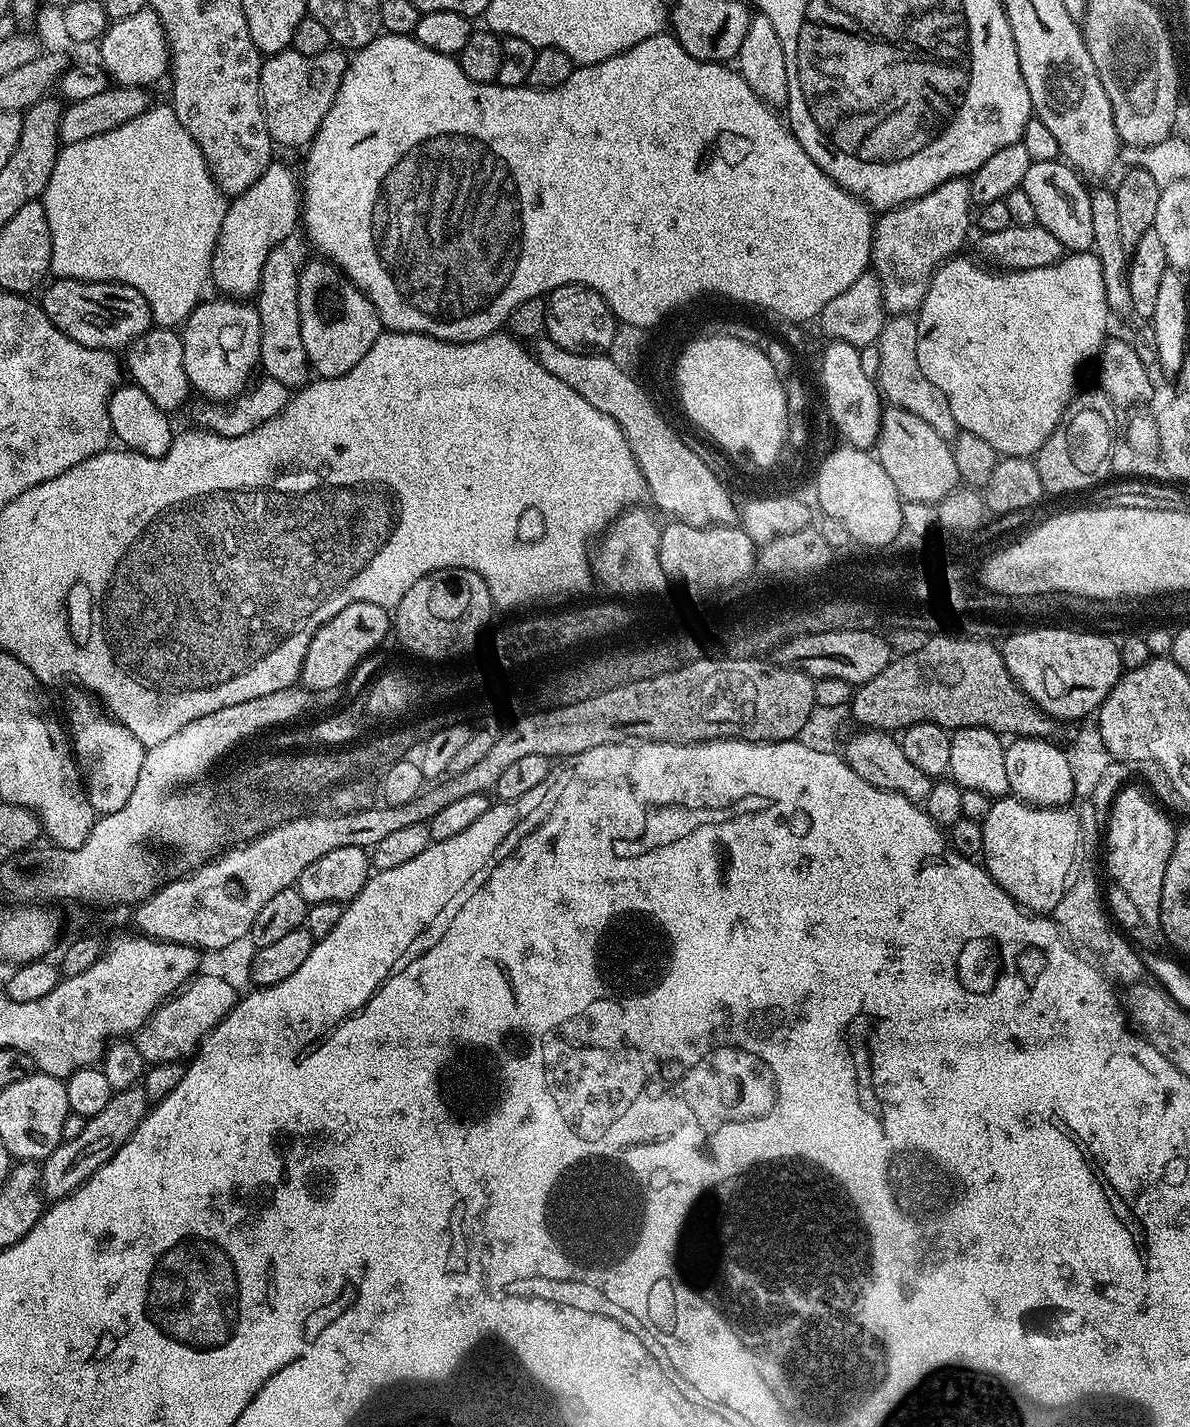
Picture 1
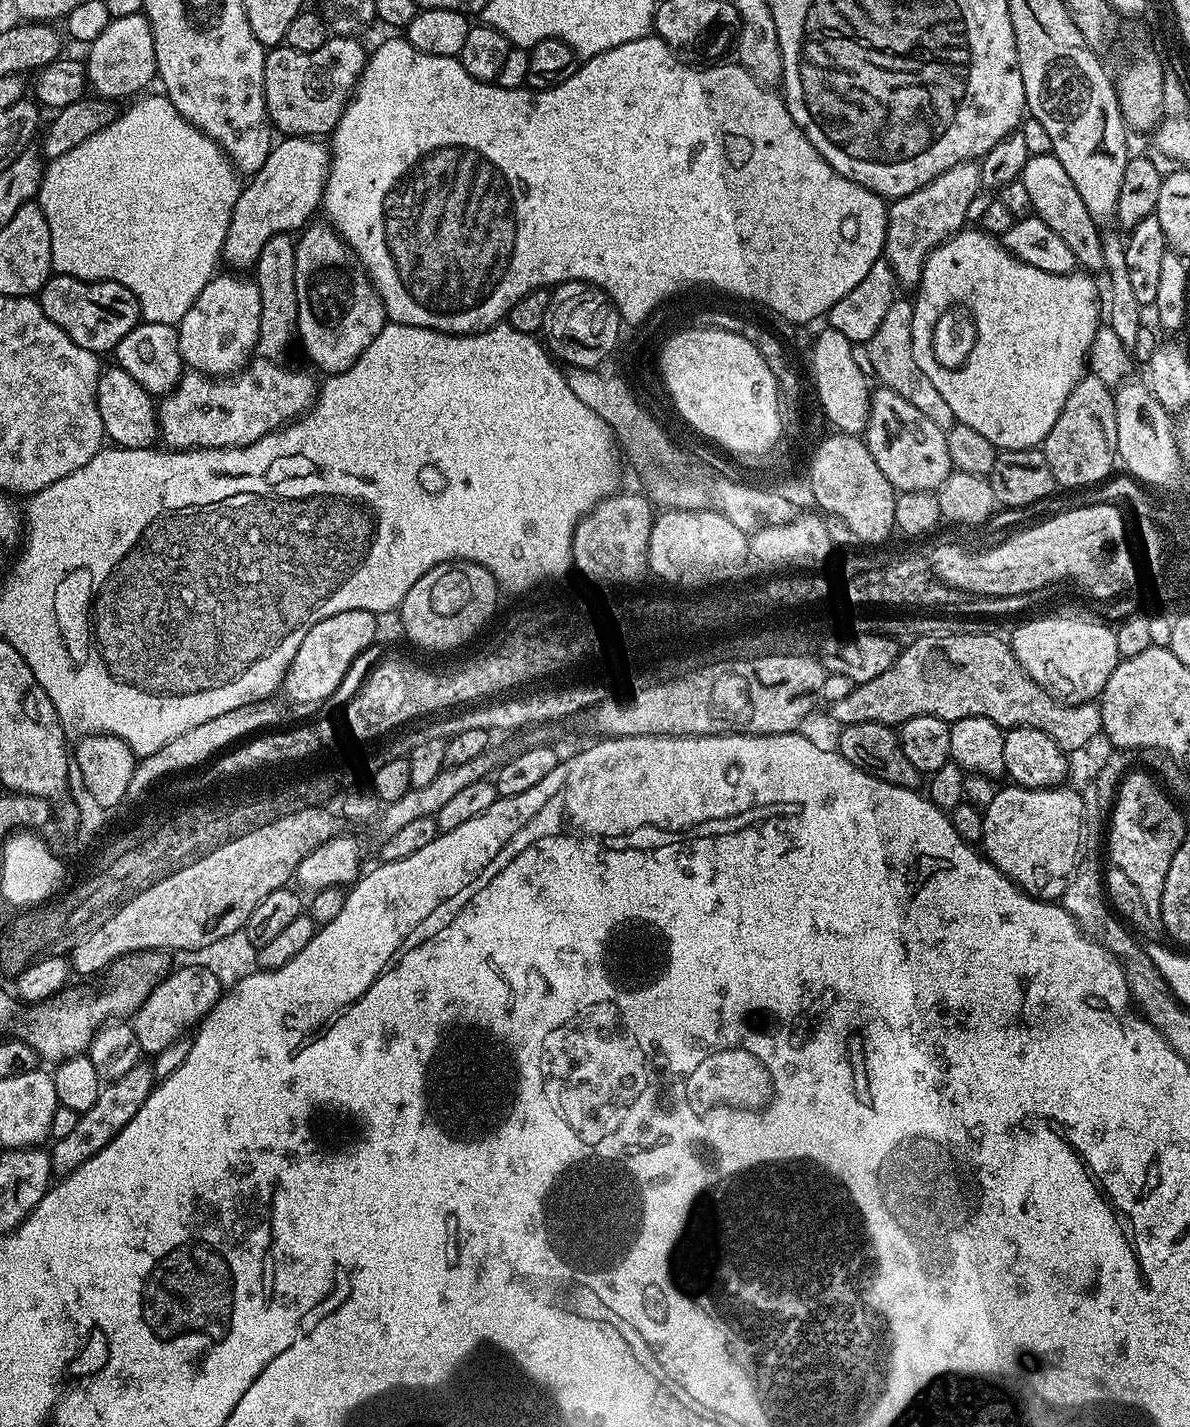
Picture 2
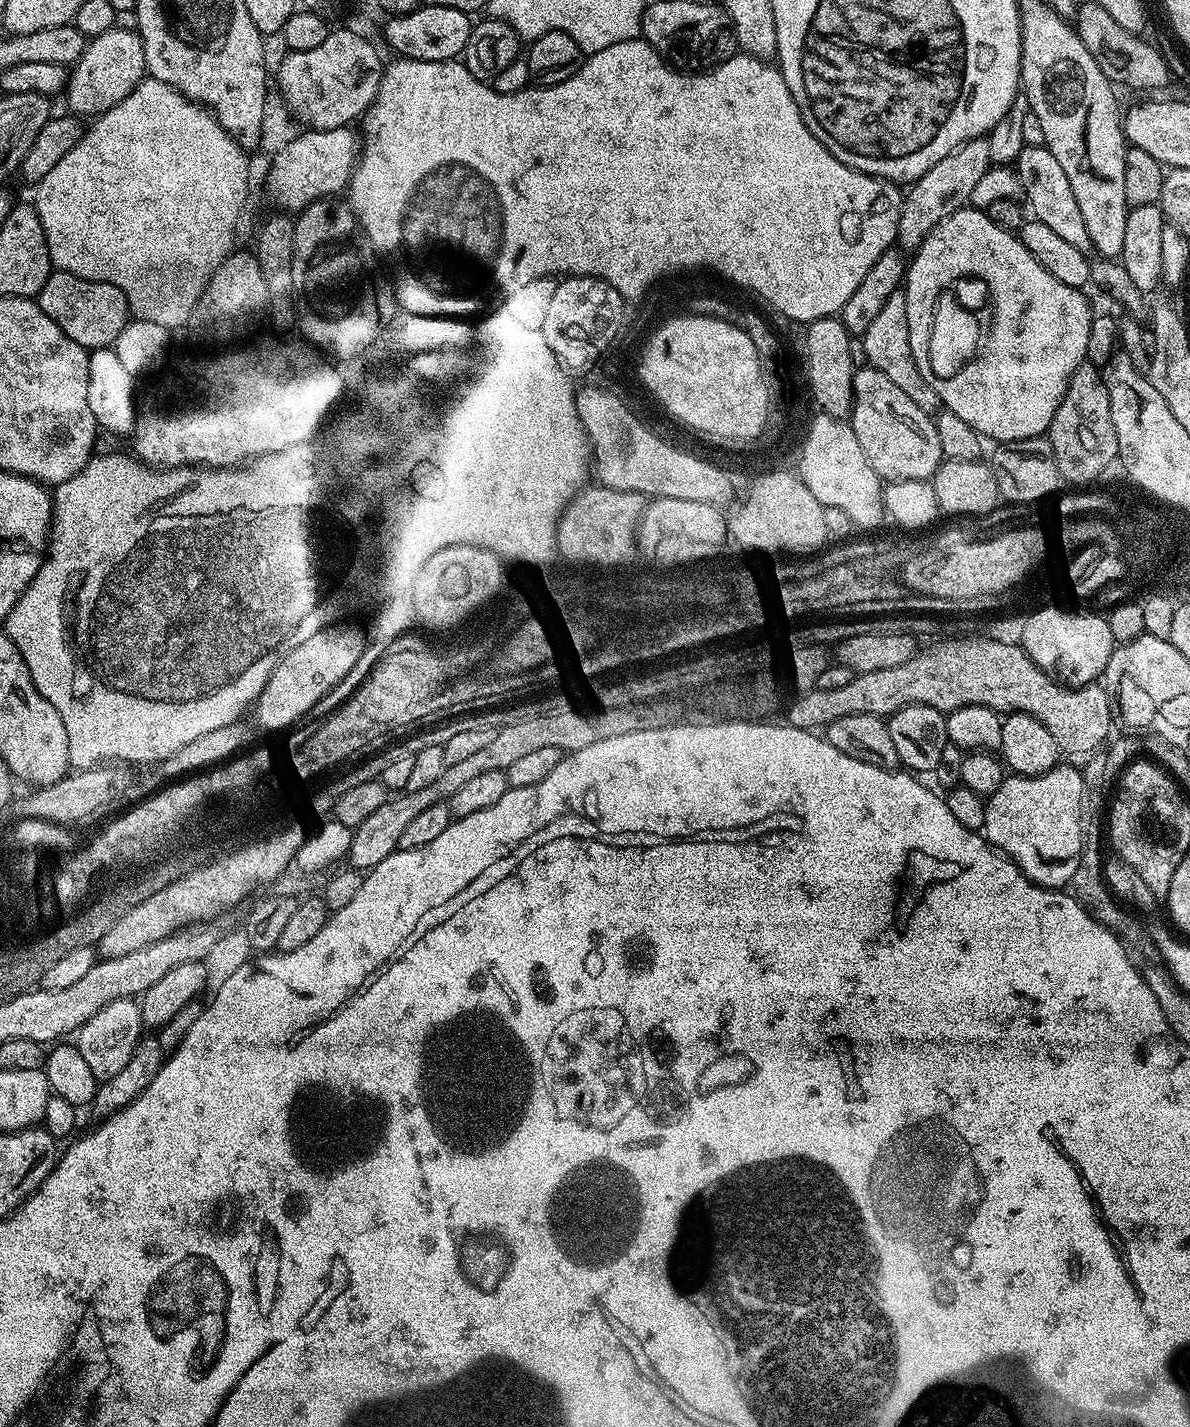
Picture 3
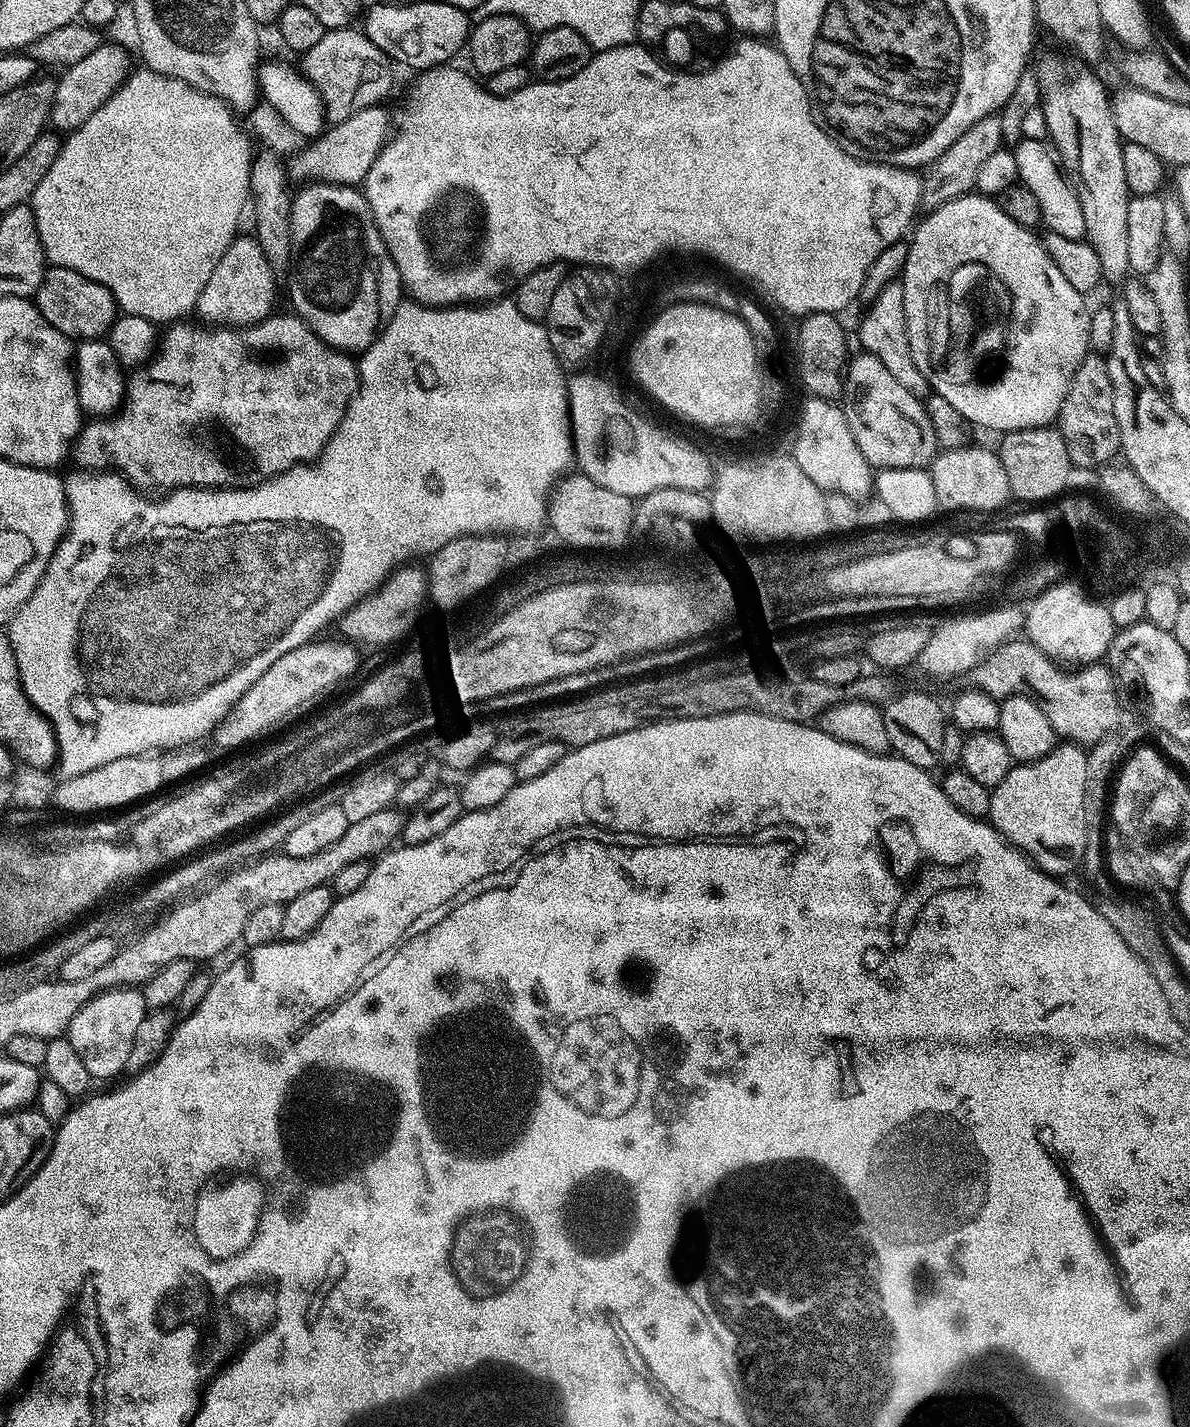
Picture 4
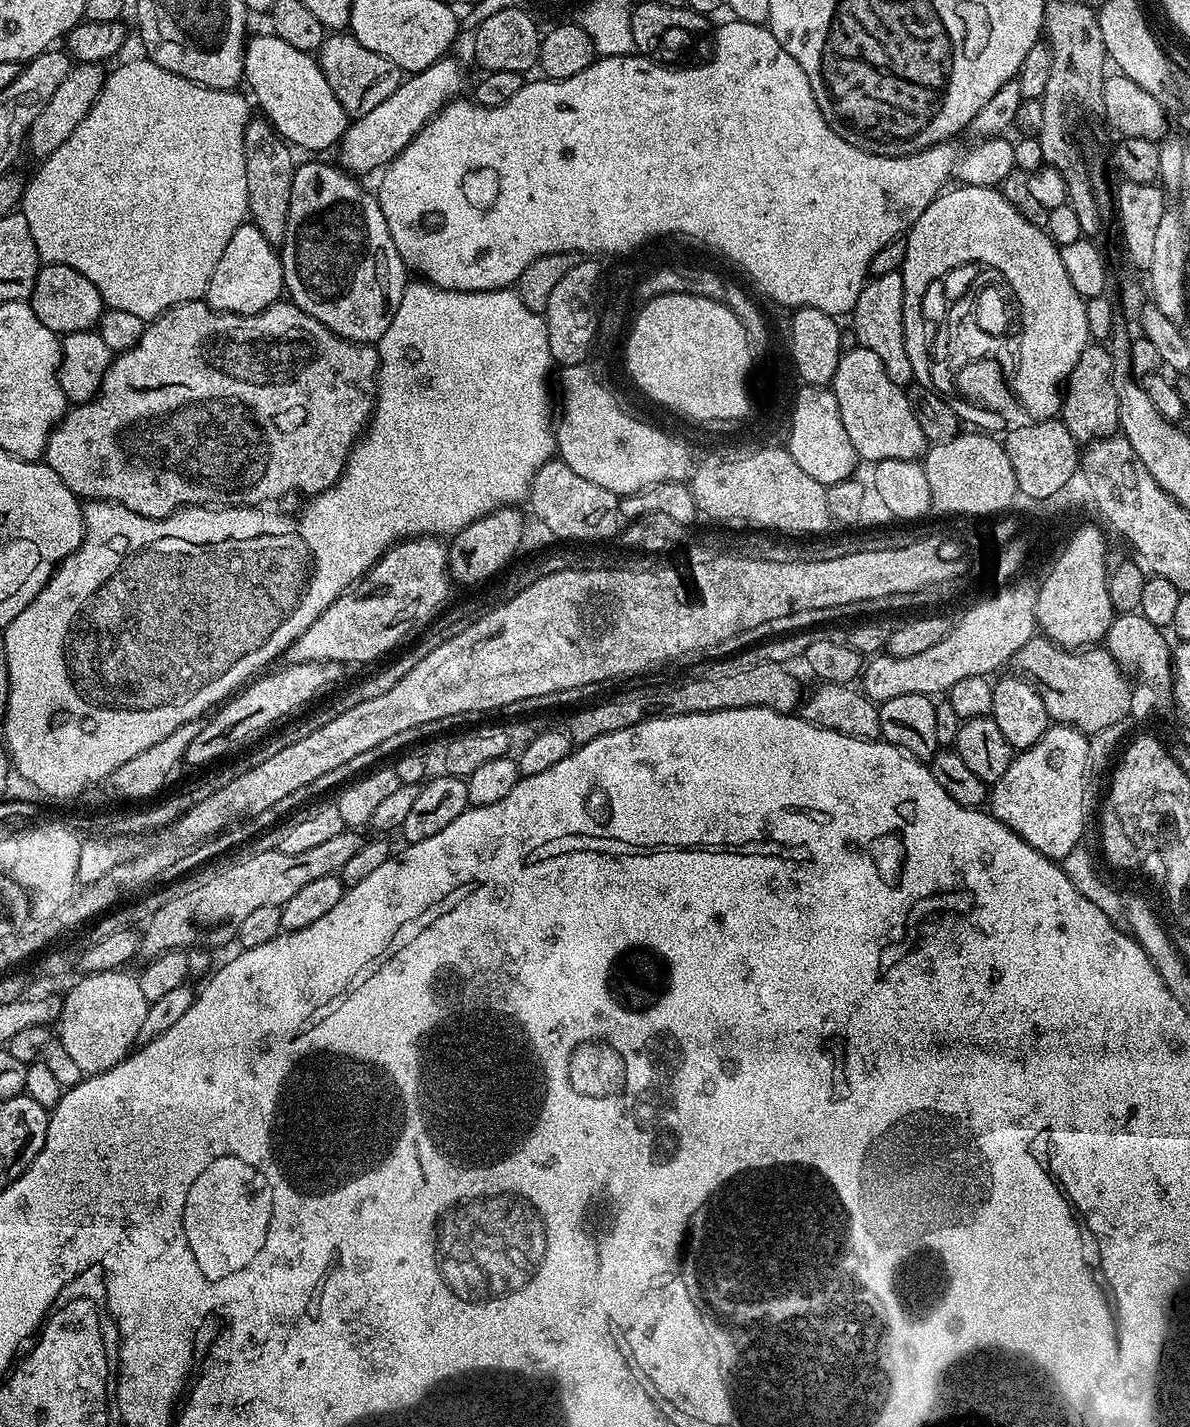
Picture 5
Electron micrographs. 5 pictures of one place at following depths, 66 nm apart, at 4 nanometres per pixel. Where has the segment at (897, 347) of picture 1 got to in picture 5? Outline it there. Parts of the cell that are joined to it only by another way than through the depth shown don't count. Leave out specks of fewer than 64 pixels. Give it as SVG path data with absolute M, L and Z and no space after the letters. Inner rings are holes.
M881 272L873 275L858 294L858 302L850 313L850 327L857 334L859 347L869 348L874 350L874 354L878 354L890 382L908 386L913 383L914 377L903 338L903 294L904 278L900 272Z

